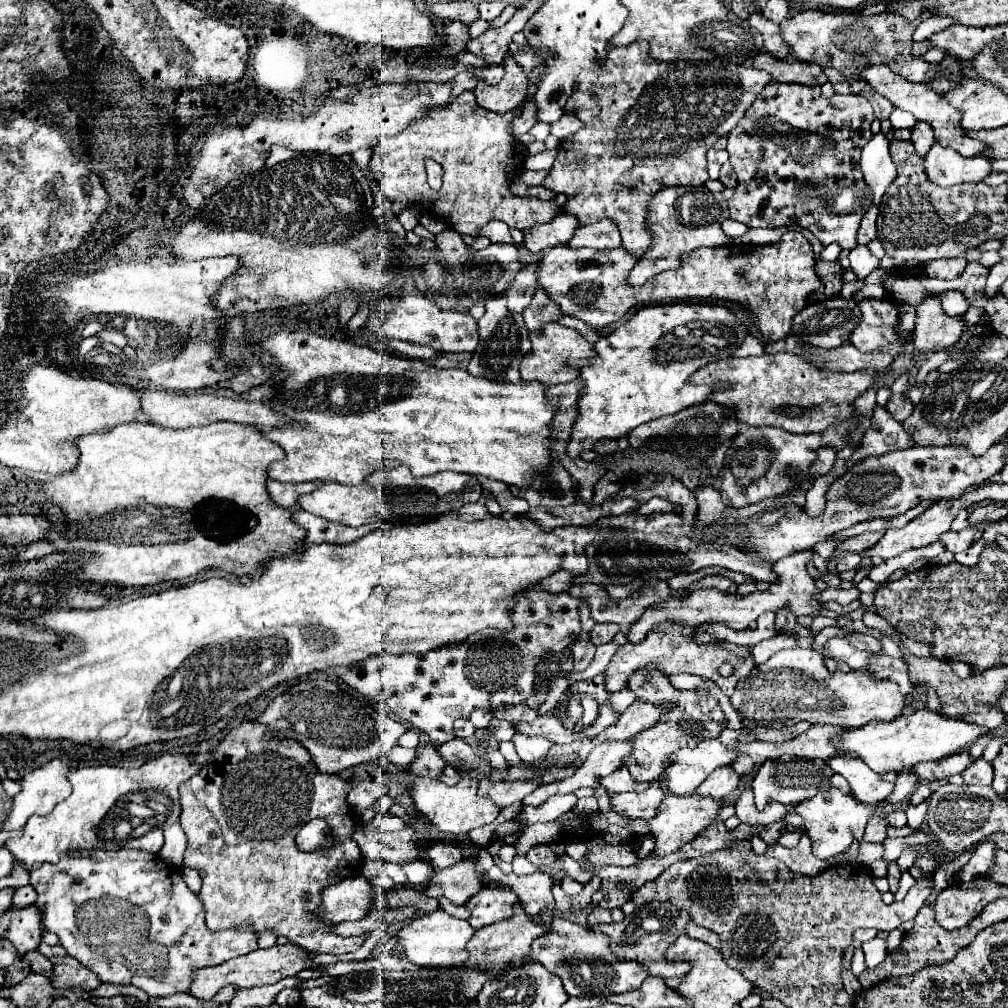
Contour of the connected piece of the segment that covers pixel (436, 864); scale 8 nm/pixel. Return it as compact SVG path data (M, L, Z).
M440 841L428 849L428 861L434 869L448 869L462 861L462 849L454 841Z

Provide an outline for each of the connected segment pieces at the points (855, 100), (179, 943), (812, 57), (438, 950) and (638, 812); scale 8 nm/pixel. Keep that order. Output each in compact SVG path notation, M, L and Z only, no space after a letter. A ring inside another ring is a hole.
M770 81L728 135L730 165L742 183L728 201L730 217L748 227L798 223L816 235L822 245L836 243L842 249L854 249L862 213L872 205L870 195L860 193L864 183L858 169L862 145L872 137L872 121L872 105L862 95L822 99L814 87ZM778 109L806 109L806 127L778 129Z
M142 849L94 851L92 857L64 855L56 865L46 863L34 869L30 873L30 885L38 893L34 905L44 917L44 927L58 935L60 945L70 957L94 971L102 983L134 985L150 997L186 993L186 981L190 981L194 969L220 965L258 949L250 927L210 931L204 923L202 901L186 887L180 871Z
M810 9L810 11L798 11L794 17L782 21L780 33L782 33L782 39L786 41L786 45L790 47L790 59L794 59L794 61L814 63L822 69L834 67L836 71L840 71L846 77L854 77L854 69L858 69L858 65L880 65L880 63L884 63L884 65L890 65L892 73L906 77L908 81L932 81L936 77L934 65L926 63L922 57L910 55L912 33L918 27L918 23L926 17L928 17L928 13L924 13L914 23L906 23L900 15L892 15L892 13L878 13L872 17L862 17L856 13L822 13L822 11Z
M438 909L434 913L430 913L428 917L422 919L414 919L410 925L402 927L398 931L396 937L396 945L392 949L392 957L398 961L408 961L414 965L422 965L422 967L436 967L436 965L460 965L468 959L466 953L466 943L472 937L474 929L470 927L468 921L456 919L452 915L448 915L446 911Z
M650 783L650 789L644 793L608 793L610 809L614 813L624 813L636 819L650 819L658 811L658 801L662 801L662 783Z

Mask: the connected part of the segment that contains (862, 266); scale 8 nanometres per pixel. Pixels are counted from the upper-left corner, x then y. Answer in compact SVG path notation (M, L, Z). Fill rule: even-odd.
M858 245L858 249L850 251L848 259L850 259L850 265L852 265L854 273L856 273L860 279L864 279L864 277L878 265L878 257L874 257L874 255L868 251L866 245Z

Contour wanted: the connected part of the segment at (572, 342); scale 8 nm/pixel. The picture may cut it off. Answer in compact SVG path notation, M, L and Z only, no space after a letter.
M548 323L540 331L532 331L530 341L532 341L532 349L526 353L526 357L520 363L522 381L542 381L542 385L558 385L566 381L574 381L578 373L574 373L574 369L566 369L566 359L594 357L592 345L576 329L562 327L560 323Z

